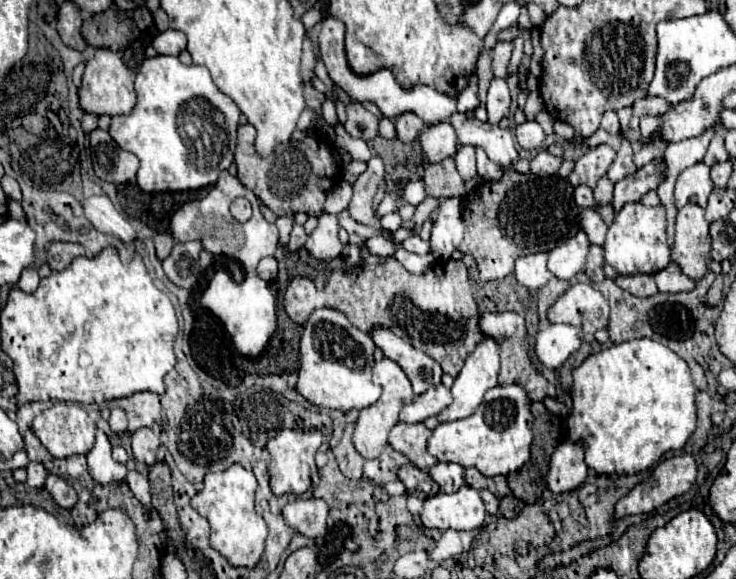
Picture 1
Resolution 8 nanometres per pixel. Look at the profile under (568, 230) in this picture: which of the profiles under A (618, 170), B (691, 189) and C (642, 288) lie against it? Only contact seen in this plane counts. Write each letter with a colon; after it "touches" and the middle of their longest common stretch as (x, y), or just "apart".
A: apart
B: apart
C: apart

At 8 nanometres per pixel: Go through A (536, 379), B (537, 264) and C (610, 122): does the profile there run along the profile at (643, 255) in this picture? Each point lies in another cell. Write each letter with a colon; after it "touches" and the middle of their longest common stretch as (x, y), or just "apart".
A: apart
B: apart
C: apart

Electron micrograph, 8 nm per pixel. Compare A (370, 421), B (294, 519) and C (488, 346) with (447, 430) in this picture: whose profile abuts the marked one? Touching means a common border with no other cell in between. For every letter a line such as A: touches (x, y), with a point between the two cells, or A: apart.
A: apart
B: apart
C: touches (475, 410)

